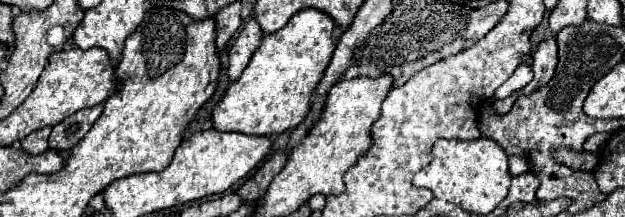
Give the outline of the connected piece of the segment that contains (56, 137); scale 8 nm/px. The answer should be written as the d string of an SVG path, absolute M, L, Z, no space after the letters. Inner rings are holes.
M93 105L93 107L85 107L73 115L69 115L67 119L63 119L59 125L53 127L51 137L49 137L49 145L55 151L69 151L75 143L79 143L85 133L91 129L91 125L101 117L103 105Z

